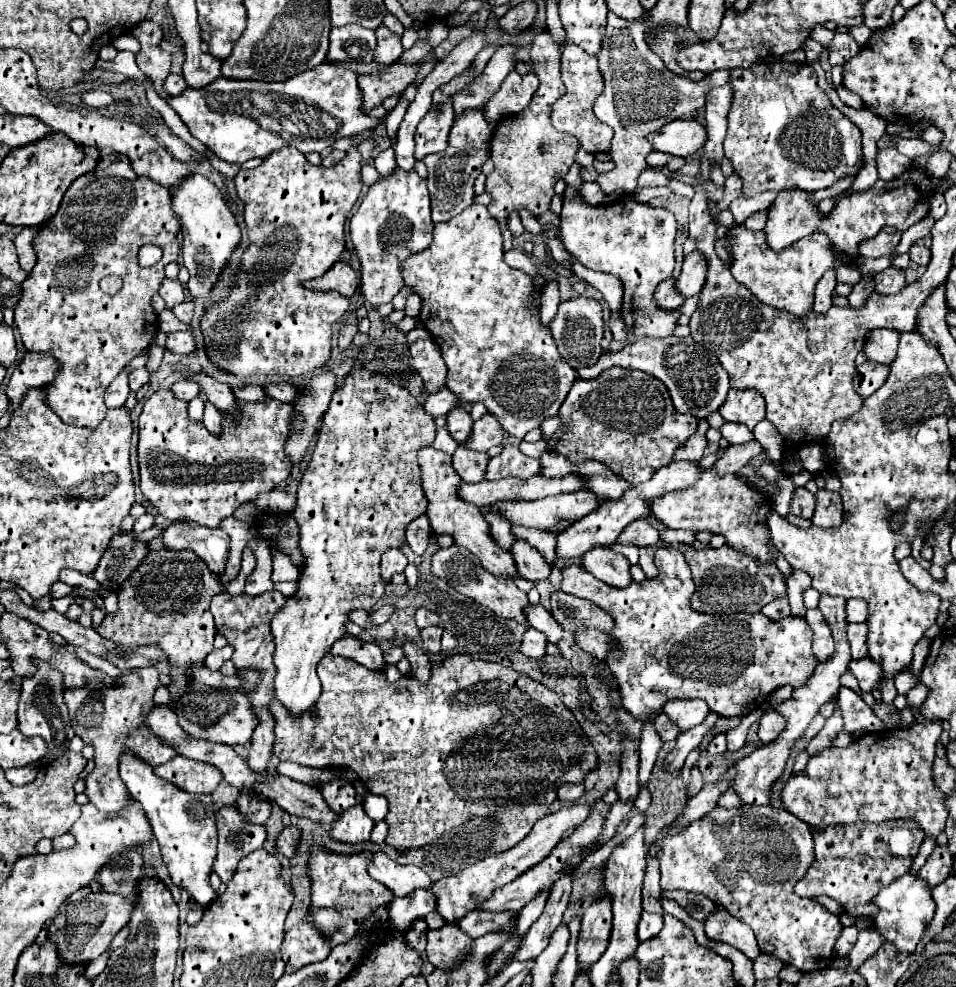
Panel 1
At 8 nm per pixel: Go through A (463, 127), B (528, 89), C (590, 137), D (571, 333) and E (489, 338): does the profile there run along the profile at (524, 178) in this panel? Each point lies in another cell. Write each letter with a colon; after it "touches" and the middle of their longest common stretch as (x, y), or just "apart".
A: touches (490, 135)
B: touches (527, 104)
C: touches (559, 98)
D: apart
E: touches (499, 227)

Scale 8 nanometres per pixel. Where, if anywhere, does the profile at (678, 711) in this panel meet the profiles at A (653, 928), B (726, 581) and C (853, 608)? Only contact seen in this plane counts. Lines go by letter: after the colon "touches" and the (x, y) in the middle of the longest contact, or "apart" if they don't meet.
A: apart
B: apart
C: apart

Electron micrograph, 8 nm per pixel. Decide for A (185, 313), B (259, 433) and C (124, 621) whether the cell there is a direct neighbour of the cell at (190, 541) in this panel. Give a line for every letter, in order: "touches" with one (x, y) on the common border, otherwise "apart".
A: apart
B: touches (197, 523)
C: touches (195, 555)

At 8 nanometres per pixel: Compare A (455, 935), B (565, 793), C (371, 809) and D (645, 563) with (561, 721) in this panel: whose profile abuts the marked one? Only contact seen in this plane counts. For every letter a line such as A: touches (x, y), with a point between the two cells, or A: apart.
A: apart
B: touches (564, 783)
C: touches (383, 797)
D: apart

